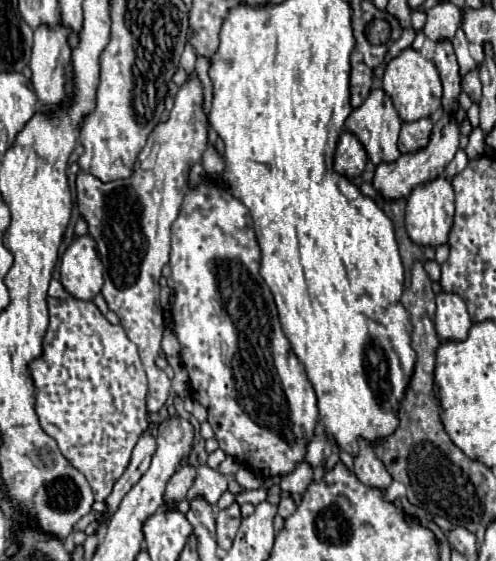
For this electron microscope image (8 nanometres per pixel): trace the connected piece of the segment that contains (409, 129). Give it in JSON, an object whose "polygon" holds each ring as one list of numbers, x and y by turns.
{"polygon":[[429,118,405,122,399,134,401,154,415,154,415,150,423,150,423,146,427,146,431,138,431,130,433,130,433,122]]}

